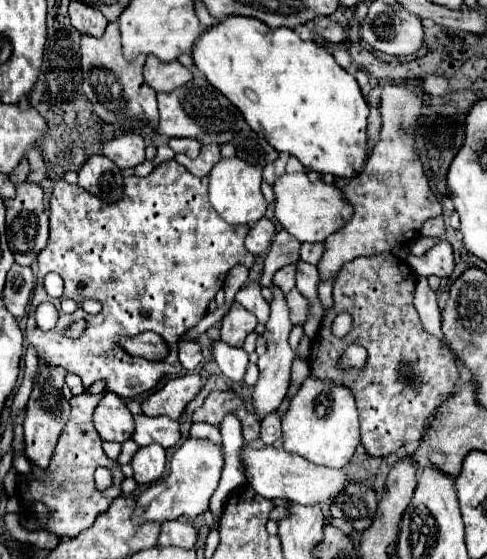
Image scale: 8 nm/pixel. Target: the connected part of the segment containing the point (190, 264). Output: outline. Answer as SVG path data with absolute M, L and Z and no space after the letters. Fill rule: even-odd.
M172 159L172 161L166 161L166 163L160 163L148 177L134 177L134 175L132 175L132 177L126 177L126 179L124 179L124 195L122 195L122 199L116 201L116 203L110 203L110 205L100 203L98 197L86 193L86 189L82 189L80 185L70 185L70 183L66 183L64 179L58 179L56 185L54 185L52 197L50 197L50 239L48 239L46 249L42 249L40 255L38 255L38 275L36 275L38 281L36 281L34 297L32 297L32 301L30 301L30 309L28 309L28 325L26 325L26 331L24 331L26 341L36 347L40 359L46 361L48 365L54 363L54 365L64 367L66 371L76 373L76 375L82 379L84 389L88 389L88 387L94 385L96 381L104 381L108 391L114 391L116 395L126 397L126 399L128 399L128 397L142 395L144 391L154 389L162 377L166 377L166 375L178 375L178 373L180 373L180 363L178 363L178 359L176 359L176 343L180 341L180 337L182 337L188 329L196 327L196 323L206 315L208 303L210 303L210 301L214 299L214 295L222 289L228 271L230 271L234 265L252 267L254 257L252 257L252 255L246 251L246 247L244 247L244 237L248 235L248 229L250 229L250 227L246 227L246 225L230 225L230 223L226 223L226 221L214 211L214 207L212 207L210 201L208 201L208 177L204 177L204 179L194 177L186 167L178 165L174 159ZM50 271L58 273L58 275L64 279L64 297L70 297L70 299L74 299L76 303L82 303L84 299L96 299L96 301L102 303L102 311L100 311L98 315L94 315L94 317L88 315L88 313L84 313L80 307L78 307L72 315L62 313L62 311L60 311L60 299L52 299L52 297L46 293L46 289L44 289L44 277L46 277L46 273L50 273ZM44 301L50 301L50 303L60 311L60 319L58 319L58 323L56 323L56 327L54 327L52 331L40 331L40 329L36 327L36 321L34 321L34 311L36 311L36 307L38 307L40 303L44 303ZM142 309L146 309L146 311L150 313L150 317L142 317L142 315L140 315ZM76 319L86 319L86 321L88 321L88 327L86 327L84 335L82 335L80 339L68 339L68 337L64 337L66 327L70 325L70 321L76 321ZM144 331L154 331L154 333L162 335L162 339L164 339L166 345L168 345L168 357L164 357L162 361L148 361L148 359L142 359L142 357L130 357L126 351L122 351L122 349L114 343L114 337L116 337L116 335L136 335L136 333L144 333Z

